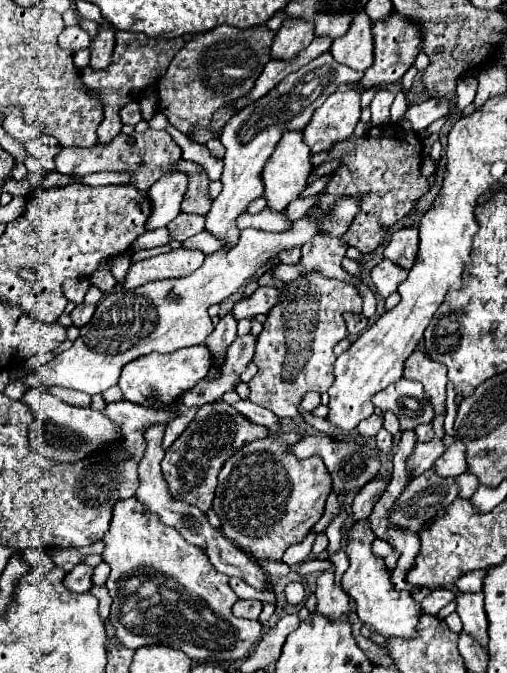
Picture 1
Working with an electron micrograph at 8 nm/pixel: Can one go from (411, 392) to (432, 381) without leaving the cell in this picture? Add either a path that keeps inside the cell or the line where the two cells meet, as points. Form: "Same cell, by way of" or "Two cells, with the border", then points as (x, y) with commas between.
Two cells, with the border (403, 377), (423, 385), (425, 397), (431, 404), (435, 416)

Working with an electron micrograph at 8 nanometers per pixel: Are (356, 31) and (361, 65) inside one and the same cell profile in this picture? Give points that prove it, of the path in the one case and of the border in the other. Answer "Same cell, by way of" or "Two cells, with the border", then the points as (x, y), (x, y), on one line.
Same cell, by way of (352, 54), (360, 65)

